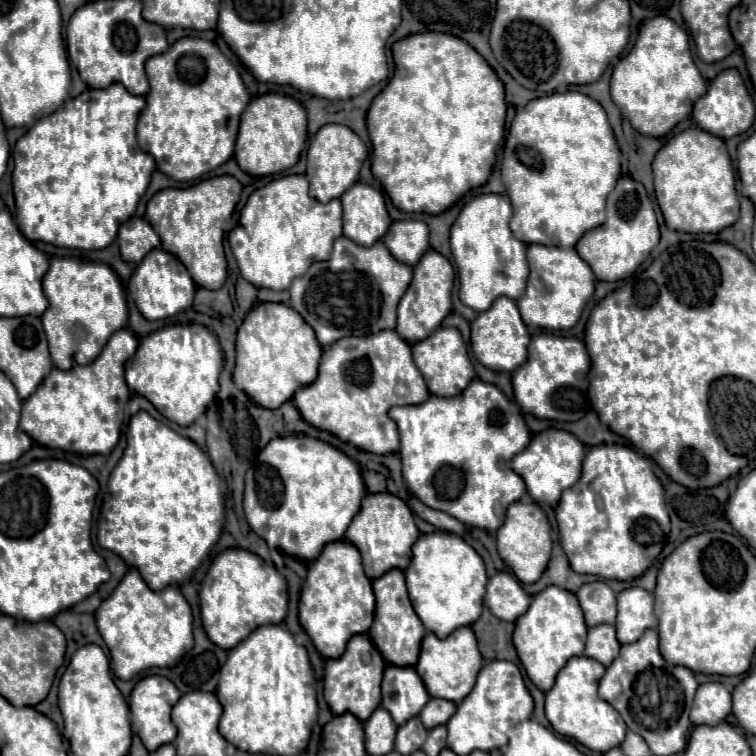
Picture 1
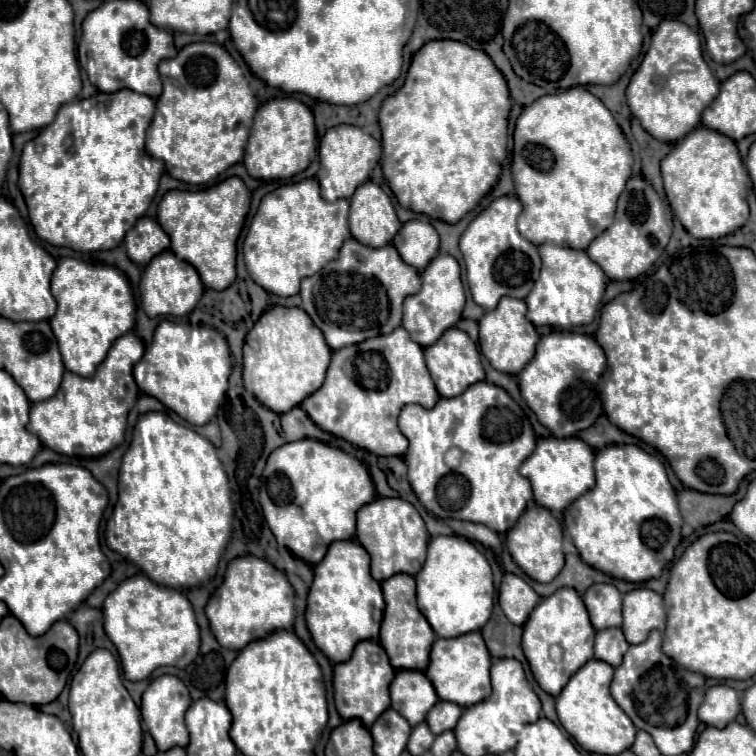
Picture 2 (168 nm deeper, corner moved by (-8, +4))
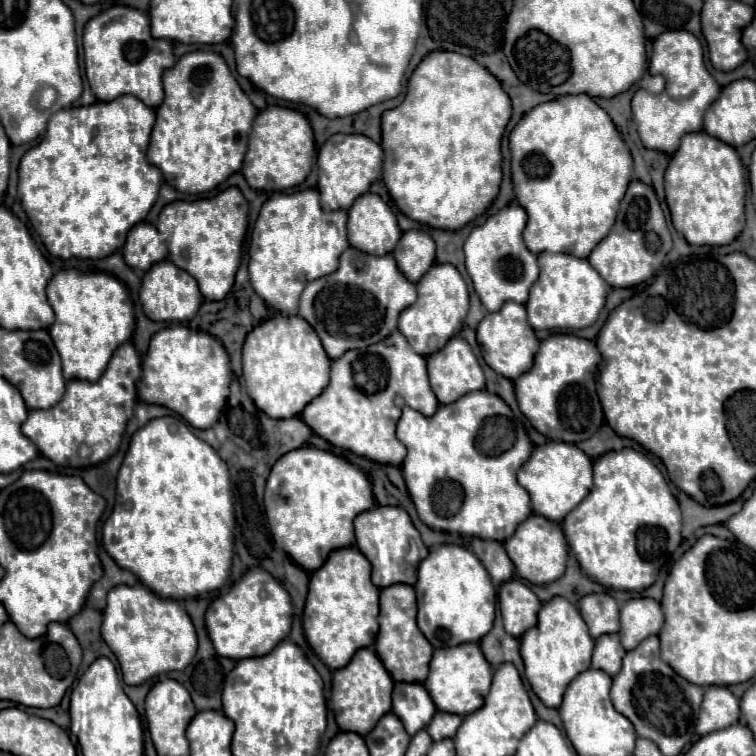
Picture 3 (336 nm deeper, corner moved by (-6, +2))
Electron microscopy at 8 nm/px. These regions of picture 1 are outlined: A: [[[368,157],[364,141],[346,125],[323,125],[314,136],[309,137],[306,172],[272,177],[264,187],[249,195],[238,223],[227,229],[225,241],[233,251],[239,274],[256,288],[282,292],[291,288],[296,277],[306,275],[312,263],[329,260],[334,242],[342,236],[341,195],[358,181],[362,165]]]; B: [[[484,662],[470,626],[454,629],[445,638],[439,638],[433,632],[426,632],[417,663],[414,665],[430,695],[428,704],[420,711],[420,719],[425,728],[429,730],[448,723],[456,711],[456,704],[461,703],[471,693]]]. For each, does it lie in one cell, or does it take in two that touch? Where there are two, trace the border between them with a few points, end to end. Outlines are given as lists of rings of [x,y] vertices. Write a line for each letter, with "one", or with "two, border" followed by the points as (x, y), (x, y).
A: two, border (304, 173), (308, 183), (307, 193), (311, 197), (321, 202), (339, 198)
B: two, border (430, 696), (445, 698), (455, 704)

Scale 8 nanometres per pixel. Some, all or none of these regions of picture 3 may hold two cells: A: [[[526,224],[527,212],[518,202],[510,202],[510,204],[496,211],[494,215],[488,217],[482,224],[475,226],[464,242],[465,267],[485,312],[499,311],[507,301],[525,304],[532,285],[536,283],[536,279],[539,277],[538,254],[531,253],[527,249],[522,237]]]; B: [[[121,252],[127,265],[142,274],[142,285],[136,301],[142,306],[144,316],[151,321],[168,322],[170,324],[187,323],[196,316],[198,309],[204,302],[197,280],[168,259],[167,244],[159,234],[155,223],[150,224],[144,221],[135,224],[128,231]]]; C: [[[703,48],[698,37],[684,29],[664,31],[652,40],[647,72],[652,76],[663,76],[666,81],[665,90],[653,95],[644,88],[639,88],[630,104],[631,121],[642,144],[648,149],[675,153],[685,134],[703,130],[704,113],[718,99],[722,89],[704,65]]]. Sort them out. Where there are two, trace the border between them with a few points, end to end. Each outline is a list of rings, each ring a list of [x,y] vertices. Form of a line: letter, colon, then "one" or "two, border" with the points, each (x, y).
A: one
B: two, border (167, 258), (159, 259), (142, 274)
C: one

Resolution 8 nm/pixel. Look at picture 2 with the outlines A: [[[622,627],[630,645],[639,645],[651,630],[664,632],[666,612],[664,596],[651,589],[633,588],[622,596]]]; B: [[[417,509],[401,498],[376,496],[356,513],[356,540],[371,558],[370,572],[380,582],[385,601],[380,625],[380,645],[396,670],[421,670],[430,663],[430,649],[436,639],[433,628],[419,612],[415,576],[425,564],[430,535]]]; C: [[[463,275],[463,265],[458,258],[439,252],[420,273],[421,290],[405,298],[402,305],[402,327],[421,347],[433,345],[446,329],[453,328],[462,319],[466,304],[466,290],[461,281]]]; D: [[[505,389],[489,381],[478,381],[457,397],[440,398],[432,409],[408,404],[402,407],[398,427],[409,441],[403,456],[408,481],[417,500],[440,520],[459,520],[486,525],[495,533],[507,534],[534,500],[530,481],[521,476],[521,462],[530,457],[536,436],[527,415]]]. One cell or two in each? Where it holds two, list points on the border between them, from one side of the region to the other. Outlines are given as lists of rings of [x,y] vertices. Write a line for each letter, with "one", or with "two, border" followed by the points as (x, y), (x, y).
A: one
B: two, border (414, 578), (404, 572), (399, 572), (380, 582)
C: one
D: one

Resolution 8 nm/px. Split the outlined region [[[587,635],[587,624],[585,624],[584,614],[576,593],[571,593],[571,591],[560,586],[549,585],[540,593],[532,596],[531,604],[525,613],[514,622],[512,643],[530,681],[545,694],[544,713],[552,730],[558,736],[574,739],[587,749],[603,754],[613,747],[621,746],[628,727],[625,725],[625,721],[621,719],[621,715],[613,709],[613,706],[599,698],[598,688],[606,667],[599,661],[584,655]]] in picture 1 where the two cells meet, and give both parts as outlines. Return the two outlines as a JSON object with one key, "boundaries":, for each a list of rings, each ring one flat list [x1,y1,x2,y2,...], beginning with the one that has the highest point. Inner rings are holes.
{"boundaries":[[[549,585,532,596,525,613,514,622,512,643,530,681,541,691,549,692,567,661,584,654,587,635,587,624,576,593]],[[584,654,572,657,559,670,551,690,544,692,544,713,552,730,558,736,579,741,587,749,600,754,606,753,613,747,621,746,628,730,625,721,613,706,599,698,598,688,605,670,606,667,599,661]]]}

